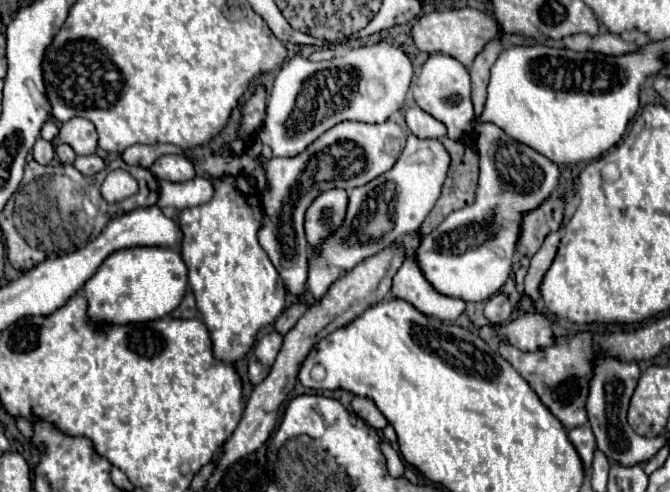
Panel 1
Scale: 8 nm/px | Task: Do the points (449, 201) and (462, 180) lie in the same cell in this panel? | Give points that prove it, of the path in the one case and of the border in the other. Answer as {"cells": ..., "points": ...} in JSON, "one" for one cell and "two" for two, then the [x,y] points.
{"cells":"one","points":[[452,190]]}

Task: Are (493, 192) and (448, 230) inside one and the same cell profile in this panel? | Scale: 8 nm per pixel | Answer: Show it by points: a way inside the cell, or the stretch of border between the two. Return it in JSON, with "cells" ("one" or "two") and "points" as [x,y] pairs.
{"cells":"one","points":[[470,212]]}

